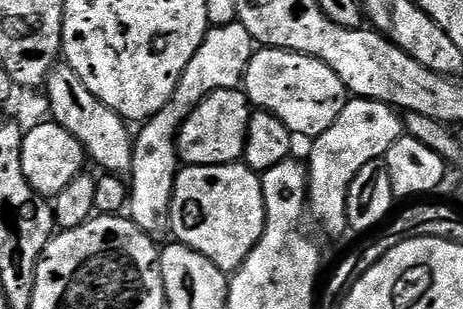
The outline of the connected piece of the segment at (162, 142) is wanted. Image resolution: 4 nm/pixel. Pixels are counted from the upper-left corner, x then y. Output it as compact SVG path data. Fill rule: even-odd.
M240 21L210 28L199 51L195 51L191 63L187 63L187 67L181 72L171 99L167 99L163 108L138 128L141 130L136 130L133 138L133 168L127 174L127 216L152 241L164 242L164 237L168 238L171 233L169 212L173 202L175 179L179 172L177 135L181 131L181 125L193 114L195 107L199 107L204 97L209 97L220 89L238 88L245 80L245 68L254 52L253 36Z

